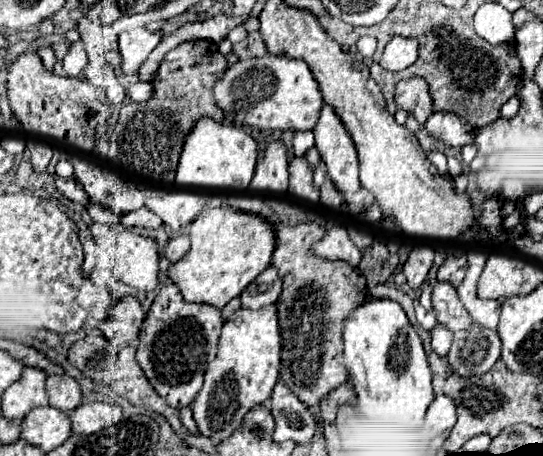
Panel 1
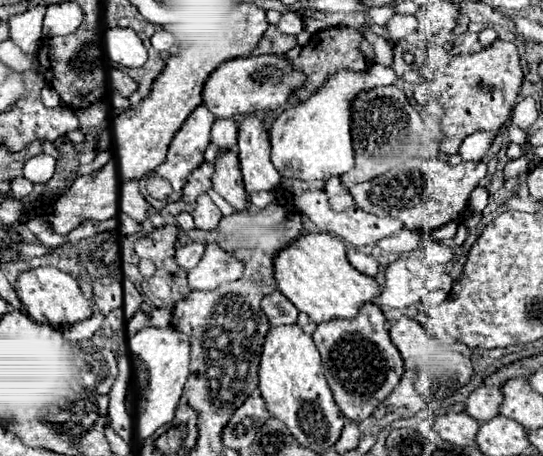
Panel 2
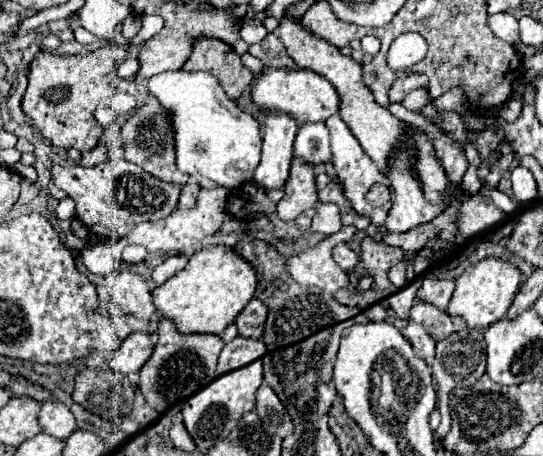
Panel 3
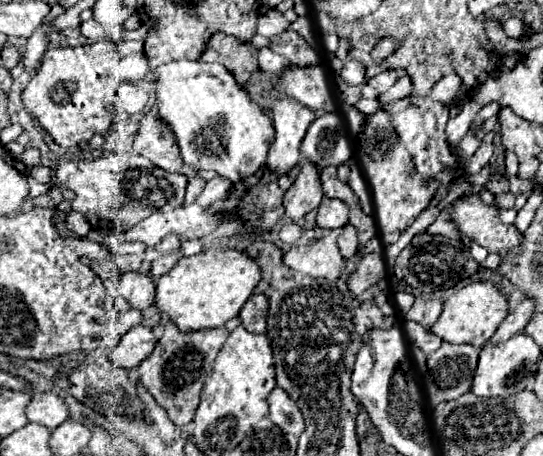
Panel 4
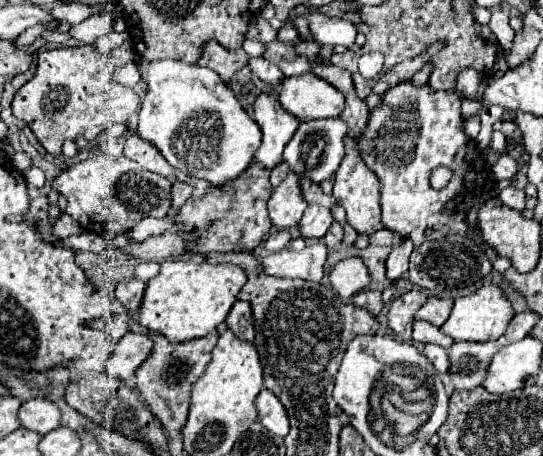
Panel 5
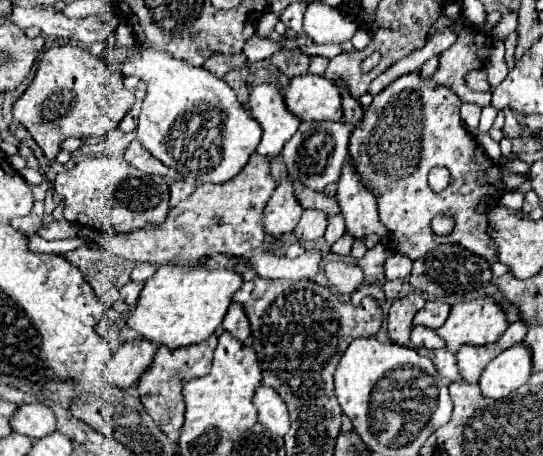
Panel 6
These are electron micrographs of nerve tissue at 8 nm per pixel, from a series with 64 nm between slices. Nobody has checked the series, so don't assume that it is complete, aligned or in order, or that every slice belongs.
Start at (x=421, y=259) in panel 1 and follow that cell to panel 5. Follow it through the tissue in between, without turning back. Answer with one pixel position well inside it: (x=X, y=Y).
(x=402, y=312)

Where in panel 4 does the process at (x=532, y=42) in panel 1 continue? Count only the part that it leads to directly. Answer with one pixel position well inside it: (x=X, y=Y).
(x=515, y=28)

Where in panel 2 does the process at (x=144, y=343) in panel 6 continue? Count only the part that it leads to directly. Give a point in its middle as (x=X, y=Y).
(x=413, y=344)

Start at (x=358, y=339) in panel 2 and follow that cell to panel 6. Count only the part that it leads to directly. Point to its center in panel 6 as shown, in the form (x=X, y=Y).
(x=161, y=389)

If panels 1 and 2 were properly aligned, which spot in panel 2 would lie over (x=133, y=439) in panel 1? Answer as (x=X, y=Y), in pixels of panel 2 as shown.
(x=405, y=445)

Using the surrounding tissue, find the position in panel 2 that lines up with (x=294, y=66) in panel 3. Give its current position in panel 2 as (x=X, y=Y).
(x=243, y=61)

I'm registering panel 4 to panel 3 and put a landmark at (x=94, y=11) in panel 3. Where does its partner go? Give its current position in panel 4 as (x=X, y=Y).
(x=101, y=4)

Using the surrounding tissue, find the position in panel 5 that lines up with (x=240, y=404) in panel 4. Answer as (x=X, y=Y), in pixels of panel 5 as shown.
(x=231, y=407)

